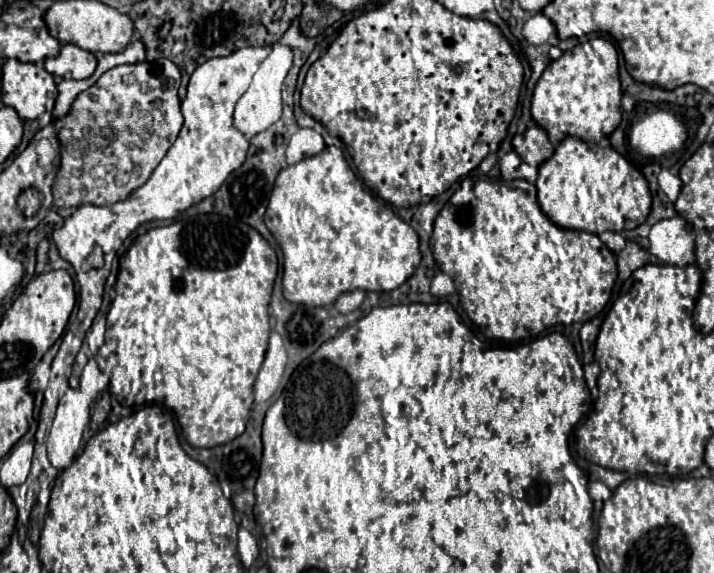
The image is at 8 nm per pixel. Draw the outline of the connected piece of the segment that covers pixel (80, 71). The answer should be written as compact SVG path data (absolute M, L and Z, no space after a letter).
M63 45L57 57L45 61L45 69L51 75L59 75L63 79L89 79L95 73L97 57L91 51L85 51L77 45Z

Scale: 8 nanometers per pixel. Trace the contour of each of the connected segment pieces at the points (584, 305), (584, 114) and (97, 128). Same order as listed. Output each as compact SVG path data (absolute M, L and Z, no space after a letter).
M465 177L459 185L459 189L451 195L451 199L445 203L445 207L439 211L437 219L435 219L435 229L431 235L431 243L433 243L433 257L437 261L437 265L441 267L443 273L447 273L453 281L455 281L455 289L461 297L461 305L465 307L469 319L481 329L481 333L485 337L491 339L505 339L505 341L527 341L527 339L535 339L539 337L547 327L553 325L571 325L574 322L584 323L587 320L599 315L605 305L611 299L611 289L613 283L617 279L617 261L615 255L603 245L603 241L599 239L599 235L595 233L587 233L587 231L573 231L573 229L563 229L559 225L555 225L539 207L537 203L537 187L527 183L525 179L515 179L515 181L503 181L503 179L493 179L493 177Z
M595 37L583 45L577 45L569 51L565 51L557 61L549 63L549 67L545 69L545 73L541 75L541 79L535 87L533 101L531 101L531 115L537 121L537 125L541 125L547 131L551 143L555 143L555 145L559 145L569 135L579 137L587 143L599 143L601 139L609 137L621 123L621 97L623 97L623 91L621 91L621 83L619 83L617 49L609 39Z
M171 59L143 61L135 65L119 65L99 77L99 81L83 91L71 105L59 129L61 143L61 167L53 183L53 199L57 207L79 207L79 205L111 205L125 199L135 187L141 187L151 171L159 165L159 159L175 143L181 127L181 99L179 99L181 71Z

